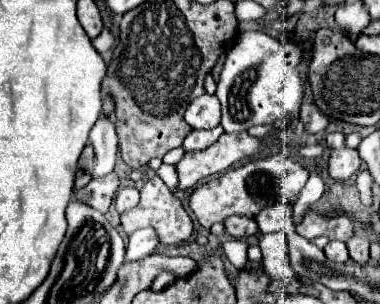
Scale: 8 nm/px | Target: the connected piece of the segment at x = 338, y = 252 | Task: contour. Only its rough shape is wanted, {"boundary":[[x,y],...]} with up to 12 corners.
{"boundary":[[332,240],[324,246],[328,260],[346,262],[348,250],[340,240]]}

